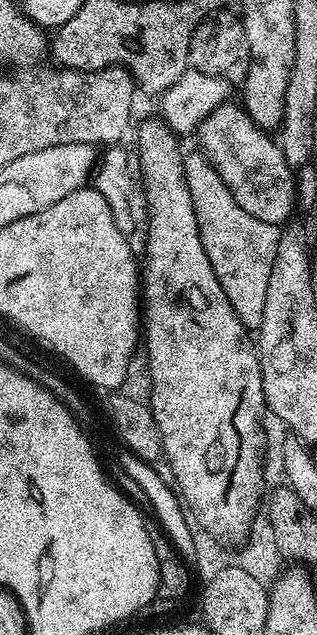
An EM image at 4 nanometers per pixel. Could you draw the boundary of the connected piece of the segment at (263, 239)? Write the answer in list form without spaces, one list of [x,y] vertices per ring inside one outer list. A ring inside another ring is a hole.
[[[189,152],[184,159],[184,170],[202,235],[202,247],[206,247],[206,259],[210,259],[214,275],[218,275],[218,283],[222,283],[222,291],[226,291],[226,299],[230,299],[230,307],[234,307],[238,319],[242,319],[249,331],[260,330],[265,314],[266,287],[278,253],[281,226],[267,225],[262,219],[254,219],[254,215],[242,211],[242,207],[234,203],[230,187],[222,183],[222,175],[218,175],[203,153]]]

